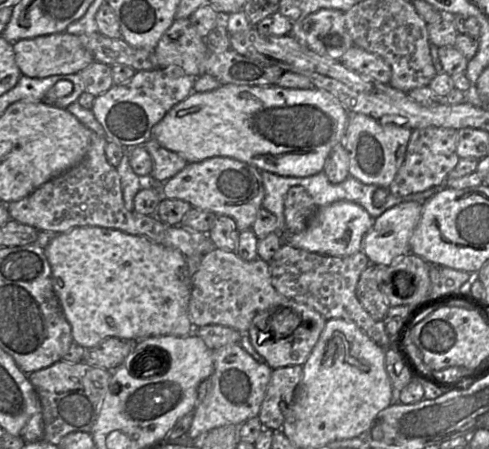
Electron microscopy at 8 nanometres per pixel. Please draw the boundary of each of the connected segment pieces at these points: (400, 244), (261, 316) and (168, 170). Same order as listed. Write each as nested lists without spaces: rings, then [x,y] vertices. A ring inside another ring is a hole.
[[[402,202],[374,219],[362,240],[362,251],[370,264],[389,266],[410,253],[410,238],[417,227],[423,203]]]
[[[286,297],[282,301],[257,312],[246,334],[249,335],[253,347],[265,358],[265,363],[272,370],[291,365],[302,366],[316,345],[325,323],[325,317],[311,305],[293,297]],[[278,308],[291,308],[299,317],[299,325],[295,331],[282,339],[274,339],[273,335],[270,335],[271,316]]]
[[[156,137],[148,140],[145,146],[151,151],[154,159],[152,176],[159,181],[169,180],[188,164],[184,157],[170,149]]]

